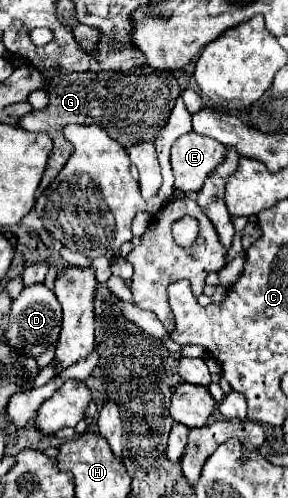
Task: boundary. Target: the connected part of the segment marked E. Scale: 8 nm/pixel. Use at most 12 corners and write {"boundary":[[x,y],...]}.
{"boundary":[[189,131],[171,147],[175,187],[199,191],[227,155]]}

